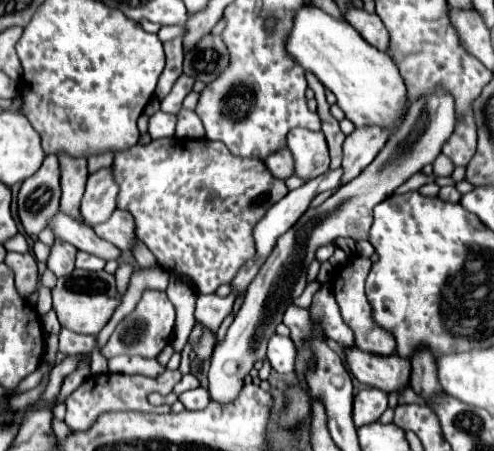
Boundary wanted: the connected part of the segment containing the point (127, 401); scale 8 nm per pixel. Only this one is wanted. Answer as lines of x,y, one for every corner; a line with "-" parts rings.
166,370
156,378
148,378
143,375
125,375
121,373
105,373
88,377
74,392
65,400
66,424
72,432
84,432
88,430
100,414
104,412
170,412
168,404
152,406
148,402
148,394
158,392
162,396
170,394
176,382
180,382
182,374
178,370

